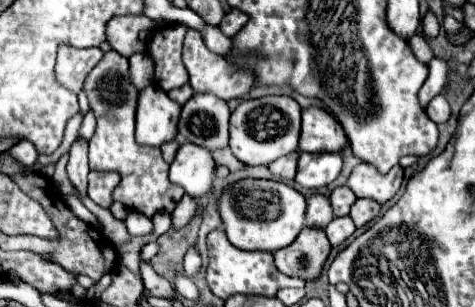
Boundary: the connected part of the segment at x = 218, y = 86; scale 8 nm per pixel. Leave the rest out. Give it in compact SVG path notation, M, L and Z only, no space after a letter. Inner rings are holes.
M188 28L186 40L184 40L184 66L190 74L190 86L194 92L210 92L216 94L222 100L232 100L232 98L242 98L254 84L254 74L248 68L236 68L232 62L226 58L210 52L204 44L204 38L198 30Z

